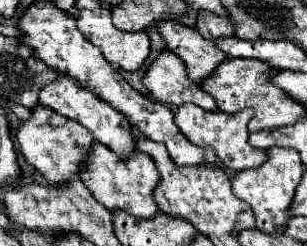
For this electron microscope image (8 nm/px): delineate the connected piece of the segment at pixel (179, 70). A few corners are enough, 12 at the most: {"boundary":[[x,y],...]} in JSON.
{"boundary":[[162,52],[142,82],[158,102],[192,102],[208,112],[216,100],[188,78],[174,52]]}

